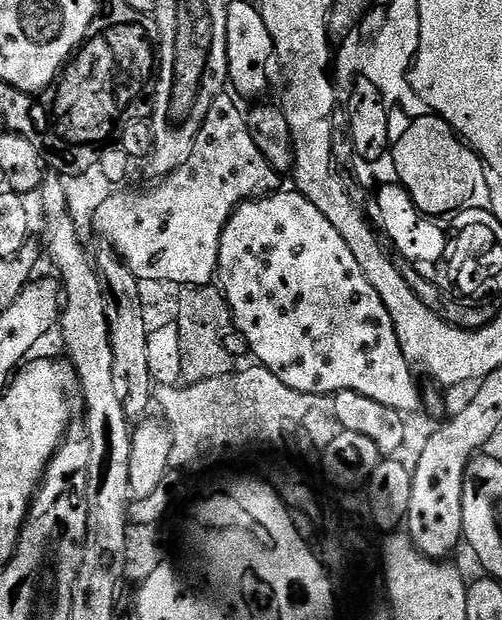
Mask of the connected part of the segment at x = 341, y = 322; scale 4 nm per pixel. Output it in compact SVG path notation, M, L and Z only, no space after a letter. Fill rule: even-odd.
M275 191L265 197L255 197L254 200L246 201L239 209L234 210L220 239L216 281L223 295L226 296L226 302L230 305L233 324L236 329L238 325L239 331L246 336L251 351L258 356L257 364L274 372L284 384L294 388L296 392L307 395L313 395L313 393L333 395L347 389L368 395L370 399L376 399L378 403L384 403L386 407L397 409L403 415L409 415L413 409L421 410L424 405L424 397L420 389L418 393L418 385L414 382L414 373L410 370L411 362L402 349L400 339L396 335L396 327L392 323L392 315L388 311L388 307L384 307L384 299L380 299L380 295L376 295L376 287L372 287L372 283L368 283L368 275L364 275L360 258L355 255L352 247L348 247L344 235L340 235L340 231L336 231L336 227L332 227L332 223L328 223L328 219L320 211L320 207L316 207L303 193L282 192Z

